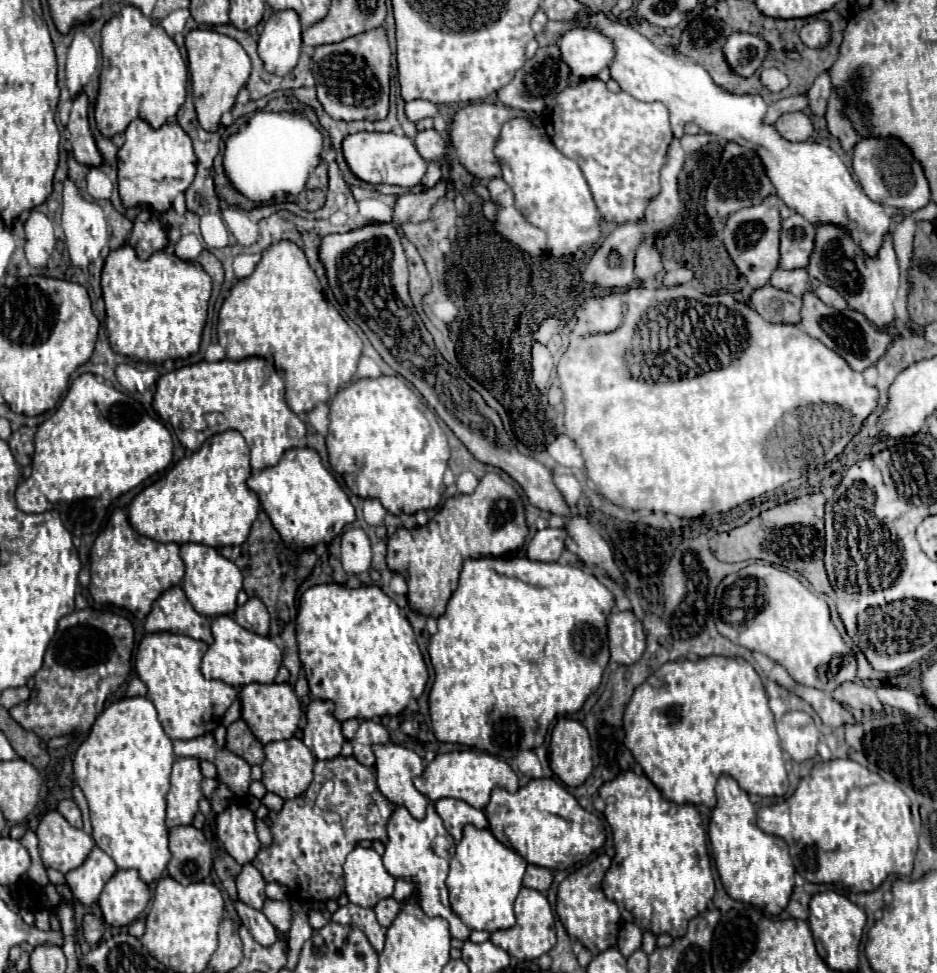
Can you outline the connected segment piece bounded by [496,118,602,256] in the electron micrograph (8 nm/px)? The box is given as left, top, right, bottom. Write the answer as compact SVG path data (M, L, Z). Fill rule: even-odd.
M512 118L502 126L498 144L496 144L496 158L502 168L502 178L506 184L512 188L514 198L516 198L516 208L520 214L536 228L544 230L548 234L548 250L554 256L568 256L574 254L578 248L584 244L594 244L602 236L602 226L600 226L600 212L594 204L590 186L586 184L580 166L566 158L560 150L556 150L550 142L544 140L544 128L532 126L526 118Z

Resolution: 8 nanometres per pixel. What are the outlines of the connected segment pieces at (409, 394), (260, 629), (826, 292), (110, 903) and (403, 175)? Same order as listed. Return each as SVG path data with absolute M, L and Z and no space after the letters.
M397 374L358 378L330 400L330 430L326 436L326 448L332 468L344 478L346 486L354 494L362 498L378 498L382 506L396 516L400 512L417 512L417 526L425 526L433 513L424 510L436 508L440 496L444 499L449 497L448 491L442 495L446 486L444 474L450 459L450 442L446 440L446 430L450 430L449 427L437 417L430 406L422 402L420 394L403 376Z
M250 598L246 604L238 606L232 612L232 618L246 630L252 630L256 634L268 634L270 628L270 618L266 612L266 606L262 604L260 598Z
M820 284L814 292L816 292L816 296L818 296L824 304L828 304L828 306L832 306L832 308L836 308L836 310L846 310L846 308L848 308L846 300L844 300L832 286L828 286L828 284Z
M116 870L106 882L98 902L106 924L126 926L144 912L150 902L150 890L136 870Z
M358 132L344 138L342 144L344 158L352 172L370 184L398 184L398 186L416 186L422 182L426 172L426 160L418 154L414 142L408 136L394 132Z

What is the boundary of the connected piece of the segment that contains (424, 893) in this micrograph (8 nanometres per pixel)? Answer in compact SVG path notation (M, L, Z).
M434 804L428 806L428 812L422 820L412 818L412 814L404 808L398 806L390 820L388 820L388 842L386 842L386 850L384 850L384 866L386 870L394 876L394 878L406 878L406 880L414 880L416 886L416 894L420 900L420 908L428 914L428 916L442 916L450 922L450 934L452 938L460 938L460 940L468 940L470 936L470 928L462 924L462 920L452 912L450 902L448 902L448 888L446 888L446 876L448 876L448 864L450 864L450 856L438 856L432 850L432 842L436 836L446 836L448 842L454 842L450 838L450 834L446 832L442 818L438 816L438 812L434 810Z

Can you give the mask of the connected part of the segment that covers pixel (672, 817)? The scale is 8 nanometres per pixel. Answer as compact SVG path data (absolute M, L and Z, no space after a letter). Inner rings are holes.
M634 770L620 772L600 788L606 800L604 816L614 834L616 856L608 868L602 890L608 898L634 914L634 924L644 932L680 938L690 918L706 910L714 896L706 827L694 804L676 804L662 798L660 790Z

